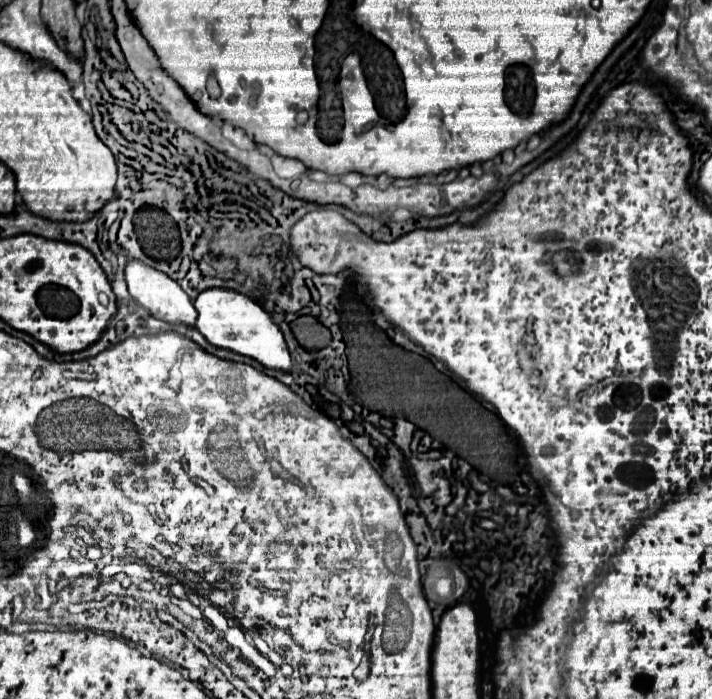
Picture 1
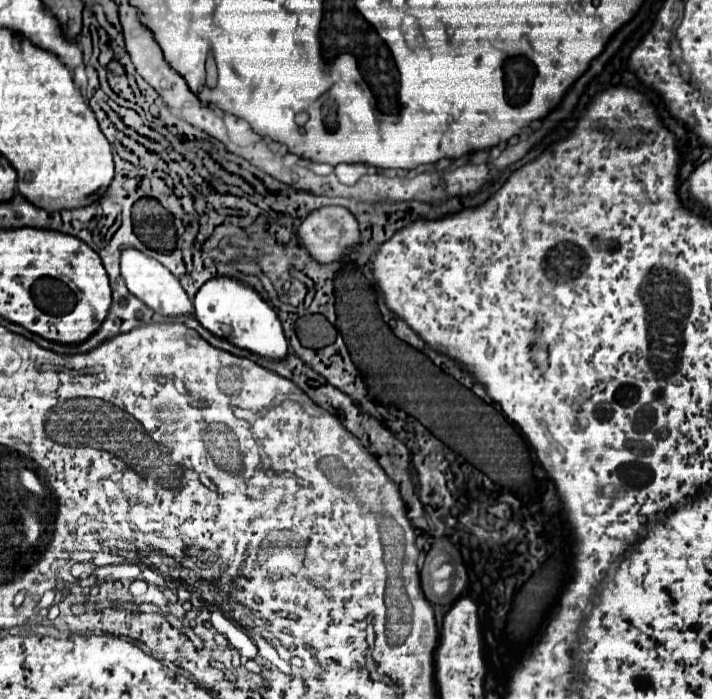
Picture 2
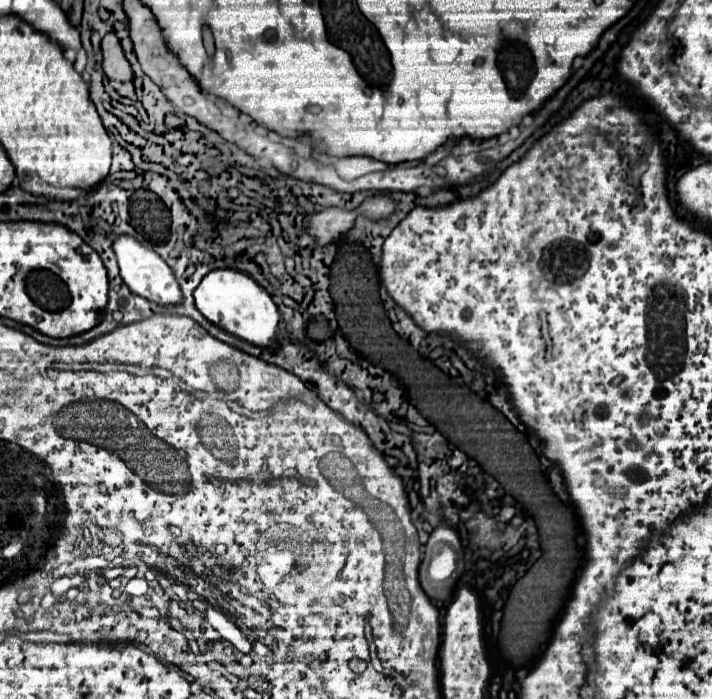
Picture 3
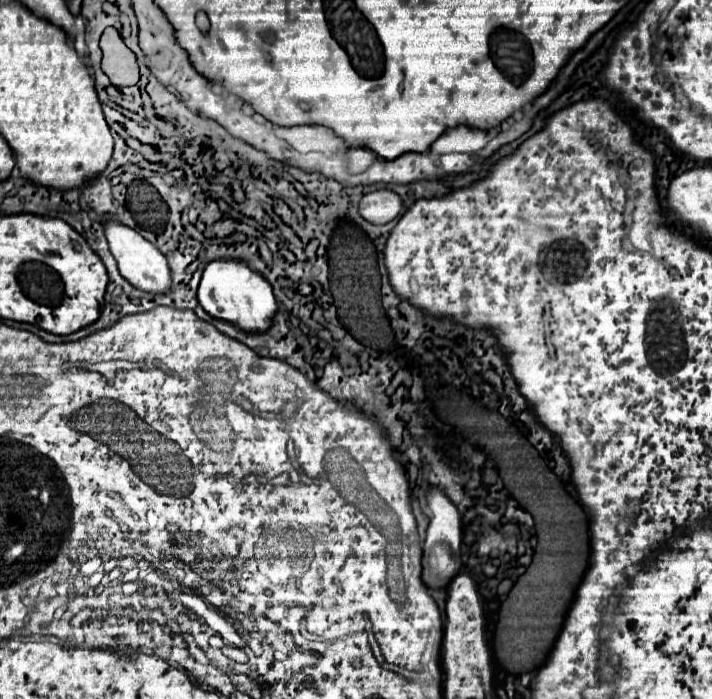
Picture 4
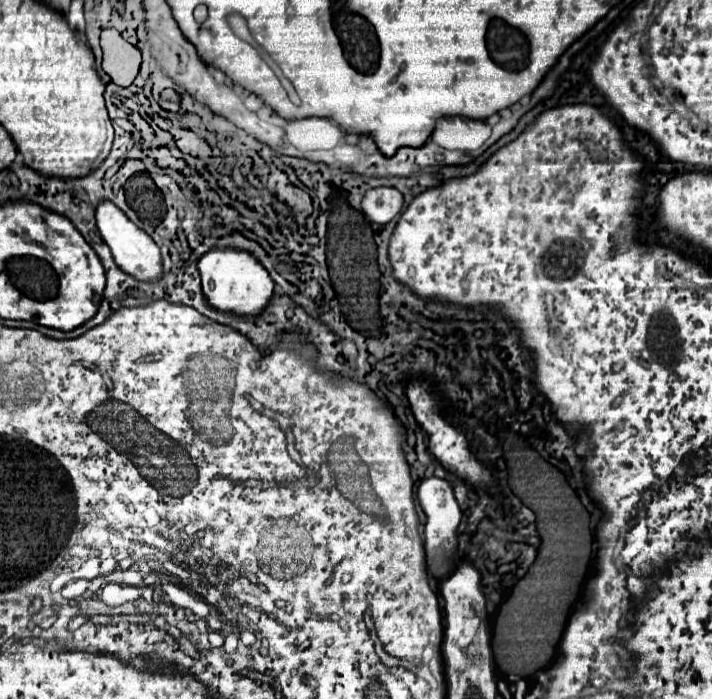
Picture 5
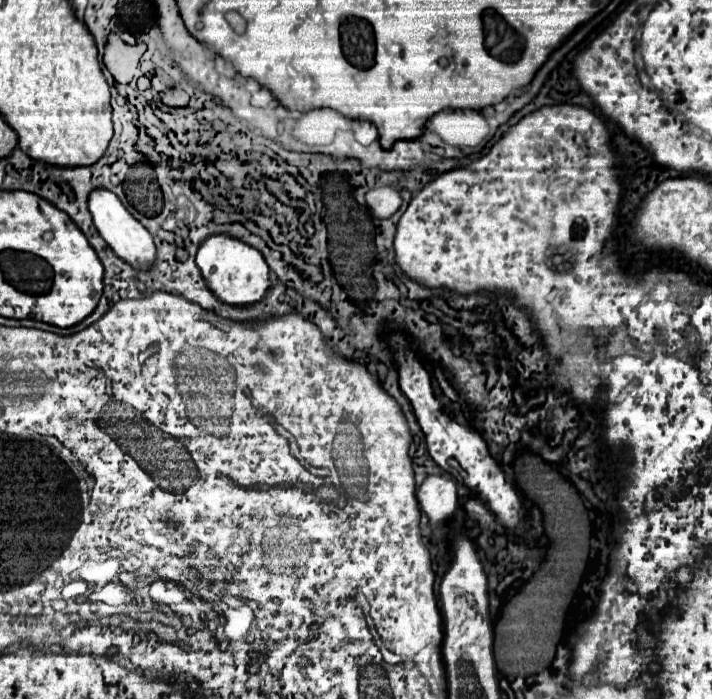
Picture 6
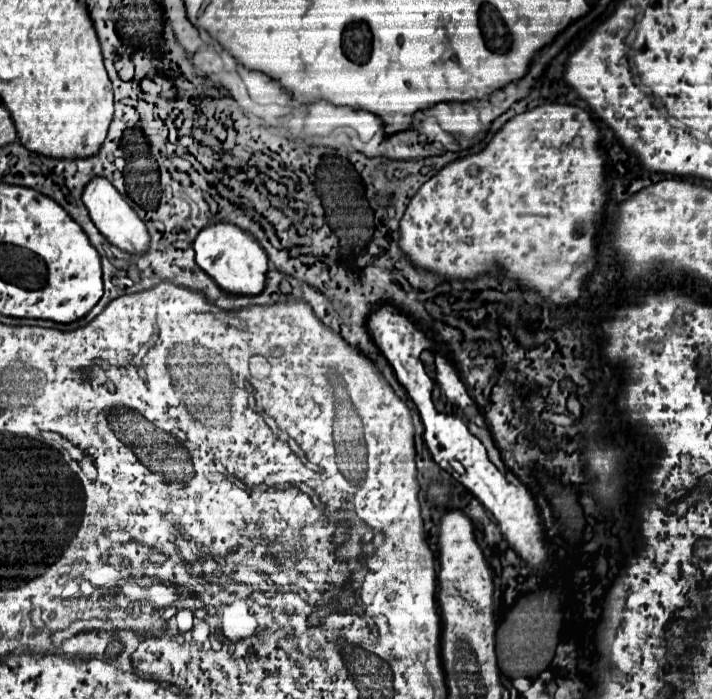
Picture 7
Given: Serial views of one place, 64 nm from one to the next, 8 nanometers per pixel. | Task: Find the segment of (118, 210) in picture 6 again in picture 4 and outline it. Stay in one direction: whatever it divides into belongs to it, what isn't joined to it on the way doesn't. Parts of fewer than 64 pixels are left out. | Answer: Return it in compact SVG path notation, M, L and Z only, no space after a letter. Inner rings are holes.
M106 216L102 222L102 228L104 228L106 240L110 244L110 252L118 262L118 270L126 280L130 280L130 284L134 284L136 288L142 288L146 292L154 292L154 294L170 290L170 270L168 270L166 258L152 242L148 242L134 228L124 226L116 216Z

